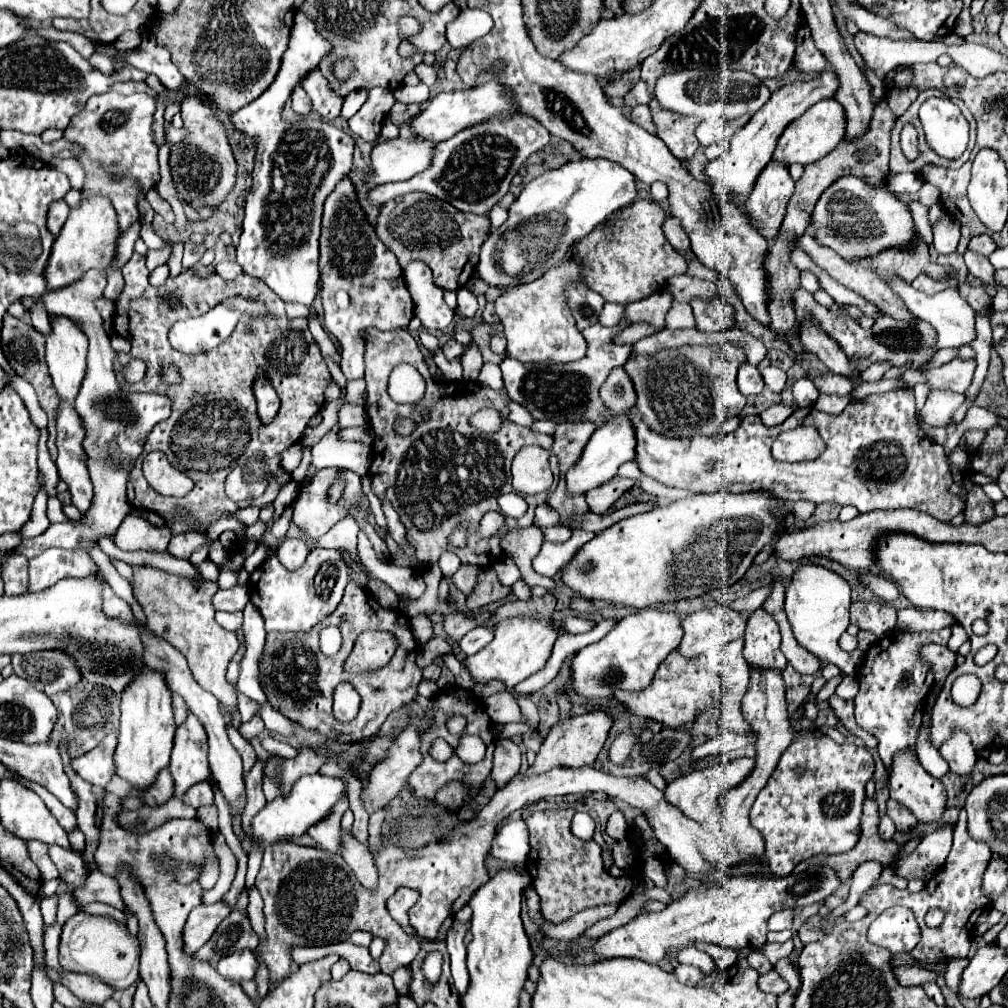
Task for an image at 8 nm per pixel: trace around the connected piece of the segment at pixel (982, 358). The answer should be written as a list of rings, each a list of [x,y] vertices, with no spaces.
[[[983,310],[983,312],[977,312],[977,324],[975,324],[975,340],[971,342],[971,348],[975,350],[975,362],[977,362],[977,370],[975,370],[975,376],[973,376],[973,384],[967,388],[965,396],[965,404],[959,408],[959,412],[955,414],[955,424],[959,424],[971,404],[971,400],[975,400],[977,392],[979,392],[979,386],[987,374],[987,366],[989,366],[989,358],[991,358],[991,326],[989,326],[989,320],[985,318],[989,310]]]

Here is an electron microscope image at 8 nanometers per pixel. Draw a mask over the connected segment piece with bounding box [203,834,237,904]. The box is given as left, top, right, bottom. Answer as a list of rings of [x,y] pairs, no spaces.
[[[215,834],[215,836],[213,836],[213,846],[215,846],[215,854],[217,854],[217,858],[219,858],[221,874],[219,874],[217,884],[203,894],[203,904],[219,902],[219,900],[229,892],[231,882],[233,882],[233,878],[235,878],[235,870],[237,870],[237,860],[235,860],[233,852],[229,850],[229,846],[225,844],[223,834]]]

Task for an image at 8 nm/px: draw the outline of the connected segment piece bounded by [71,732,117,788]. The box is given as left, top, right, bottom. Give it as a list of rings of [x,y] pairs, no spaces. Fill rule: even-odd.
[[[111,732],[101,740],[97,748],[79,758],[73,758],[71,764],[83,780],[91,782],[93,786],[105,788],[107,782],[115,776],[115,762],[113,762],[115,748],[117,748],[117,732]]]

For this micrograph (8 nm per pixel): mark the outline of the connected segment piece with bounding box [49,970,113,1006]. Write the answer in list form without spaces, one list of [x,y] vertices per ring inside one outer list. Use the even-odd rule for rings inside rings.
[[[49,970],[49,976],[53,978],[53,982],[61,982],[77,998],[81,998],[83,1002],[89,1002],[89,1004],[101,1006],[113,994],[113,988],[111,986],[105,986],[103,982],[99,982],[97,978],[91,978],[91,976],[67,972],[63,978],[59,978],[59,972],[57,970]]]

